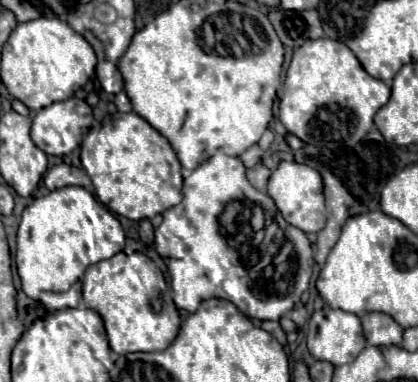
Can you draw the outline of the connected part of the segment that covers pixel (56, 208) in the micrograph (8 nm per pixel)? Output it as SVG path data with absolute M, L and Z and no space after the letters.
M84 187L54 189L48 195L34 199L22 213L16 251L22 291L26 293L40 287L40 301L48 311L78 307L82 299L80 279L86 267L110 259L122 249L124 231L120 221L90 191Z

